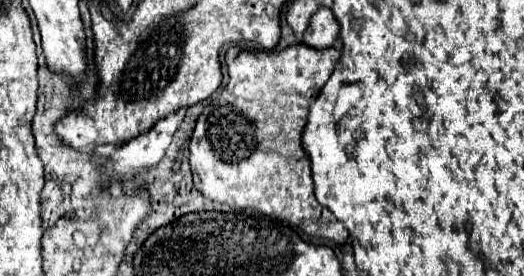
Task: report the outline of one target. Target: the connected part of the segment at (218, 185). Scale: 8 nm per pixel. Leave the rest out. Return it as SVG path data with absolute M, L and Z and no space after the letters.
M297 43L297 45L291 45L291 47L285 47L277 53L251 53L251 51L241 51L237 55L237 49L231 47L225 55L225 61L227 61L227 69L229 69L229 83L225 85L225 89L203 109L203 113L199 115L197 119L197 125L193 129L193 135L191 135L191 141L189 141L189 161L191 161L191 171L197 175L197 191L203 193L207 199L211 201L217 201L217 203L225 203L225 205L231 205L231 207L241 207L241 209L253 209L253 211L259 211L267 217L273 217L273 219L283 219L283 221L289 221L293 223L295 227L299 227L303 233L307 235L315 235L315 237L325 237L325 239L331 239L335 243L345 243L345 239L349 237L349 233L345 231L345 227L329 213L327 217L323 217L323 207L315 201L315 195L313 195L313 179L311 179L311 169L309 169L309 159L305 157L305 151L301 149L301 133L303 133L303 127L305 127L305 121L307 121L307 113L309 113L309 107L311 103L315 101L317 93L321 91L321 87L325 85L325 81L331 77L333 69L335 69L335 63L341 55L341 49L339 45L337 47L329 47L329 49L313 49L309 45L303 45L303 43Z

